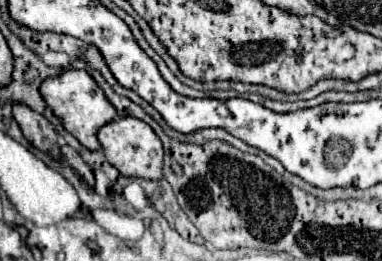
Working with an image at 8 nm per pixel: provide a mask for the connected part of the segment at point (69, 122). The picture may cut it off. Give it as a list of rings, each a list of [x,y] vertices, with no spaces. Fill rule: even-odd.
[[[64,70],[58,78],[46,78],[40,86],[40,94],[44,102],[50,106],[56,118],[60,118],[62,126],[88,150],[100,150],[100,142],[96,138],[98,130],[116,118],[114,106],[106,100],[104,92],[96,86],[84,70]]]

